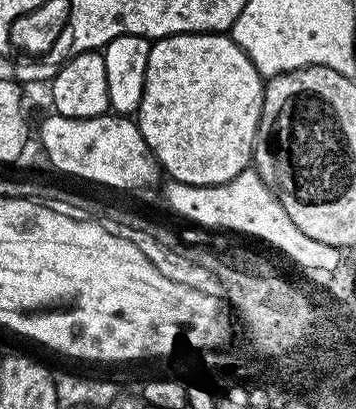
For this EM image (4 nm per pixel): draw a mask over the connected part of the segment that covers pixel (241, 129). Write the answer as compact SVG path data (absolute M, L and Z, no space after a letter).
M206 33L203 35L169 35L166 39L158 39L150 46L147 57L147 77L143 81L143 97L135 116L137 128L141 130L141 136L147 141L149 150L157 157L160 170L169 174L170 180L195 185L196 187L210 187L220 183L230 183L239 173L243 173L252 164L253 146L259 129L259 117L265 100L265 83L263 77L251 65L247 53L239 49L239 45L233 43L232 38L225 33Z

